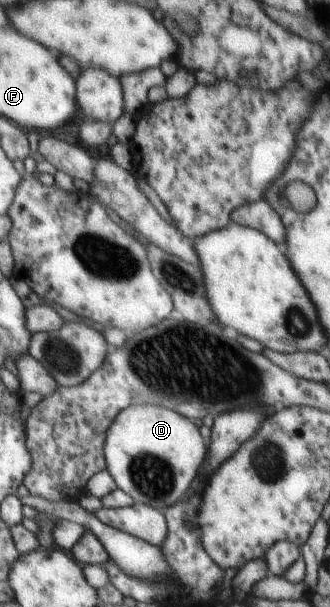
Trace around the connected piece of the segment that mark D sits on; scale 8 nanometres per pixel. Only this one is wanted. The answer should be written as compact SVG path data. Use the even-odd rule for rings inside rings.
M131 404L117 414L113 424L105 434L103 445L105 470L113 478L115 485L124 490L135 503L148 505L158 512L170 508L188 490L202 459L204 459L204 441L198 429L174 410L158 404Z

